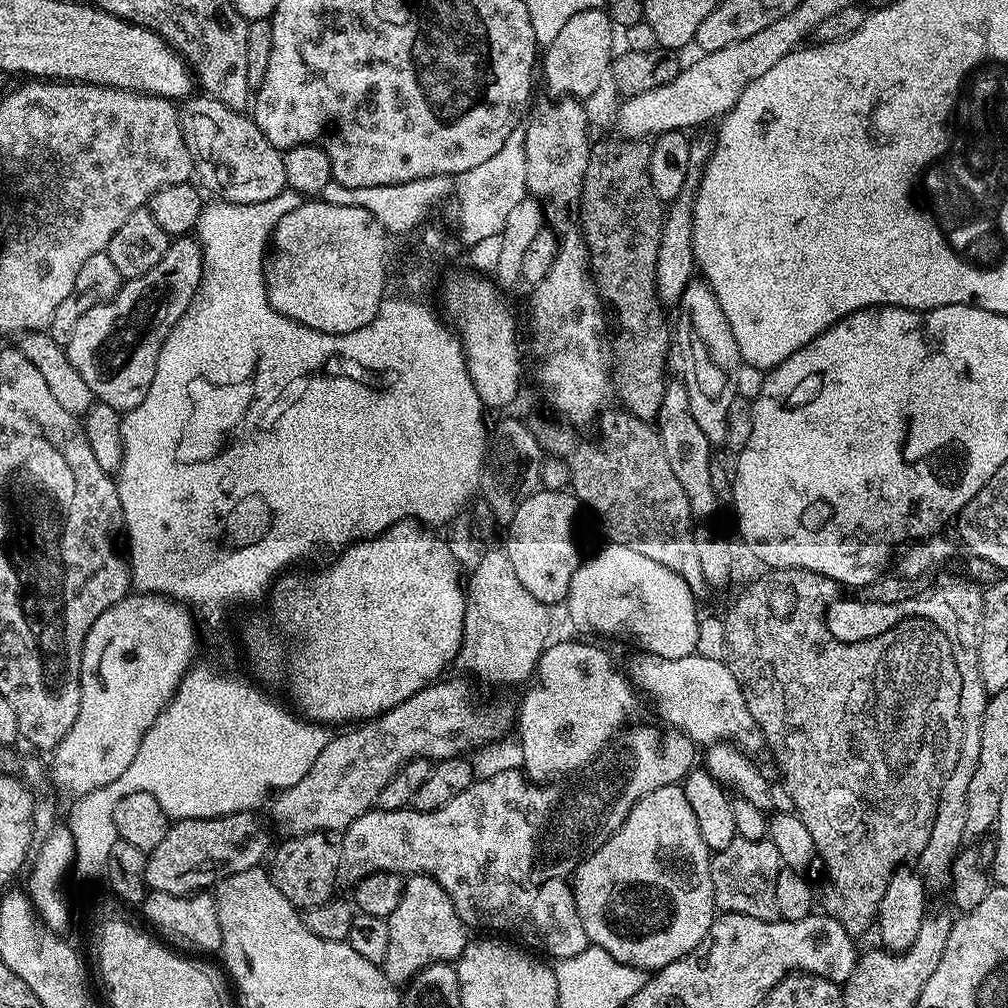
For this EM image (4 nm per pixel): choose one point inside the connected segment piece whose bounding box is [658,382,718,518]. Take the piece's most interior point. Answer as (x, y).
(690, 454)

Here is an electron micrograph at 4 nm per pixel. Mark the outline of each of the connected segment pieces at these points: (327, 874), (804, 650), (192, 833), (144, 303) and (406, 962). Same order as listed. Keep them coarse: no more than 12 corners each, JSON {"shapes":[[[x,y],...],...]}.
{"shapes":[[[292,834],[270,875],[297,910],[333,899],[337,841]],[[763,573],[726,663],[832,889],[873,927],[962,746],[939,623],[828,629]],[[251,811],[178,820],[147,853],[149,889],[187,896],[257,867]],[[199,239],[86,310],[74,370],[123,414],[200,289]],[[409,875],[386,919],[397,986],[459,960],[469,929],[432,876]]]}

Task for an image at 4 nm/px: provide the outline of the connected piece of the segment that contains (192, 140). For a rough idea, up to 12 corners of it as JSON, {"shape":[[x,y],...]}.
{"shape":[[207,94],[179,105],[199,183],[227,204],[288,188],[284,152]]}

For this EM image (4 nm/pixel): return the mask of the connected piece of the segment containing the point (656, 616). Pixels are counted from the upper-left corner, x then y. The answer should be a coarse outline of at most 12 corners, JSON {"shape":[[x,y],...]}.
{"shape":[[609,543],[572,576],[580,628],[650,656],[693,655],[697,593]]}

